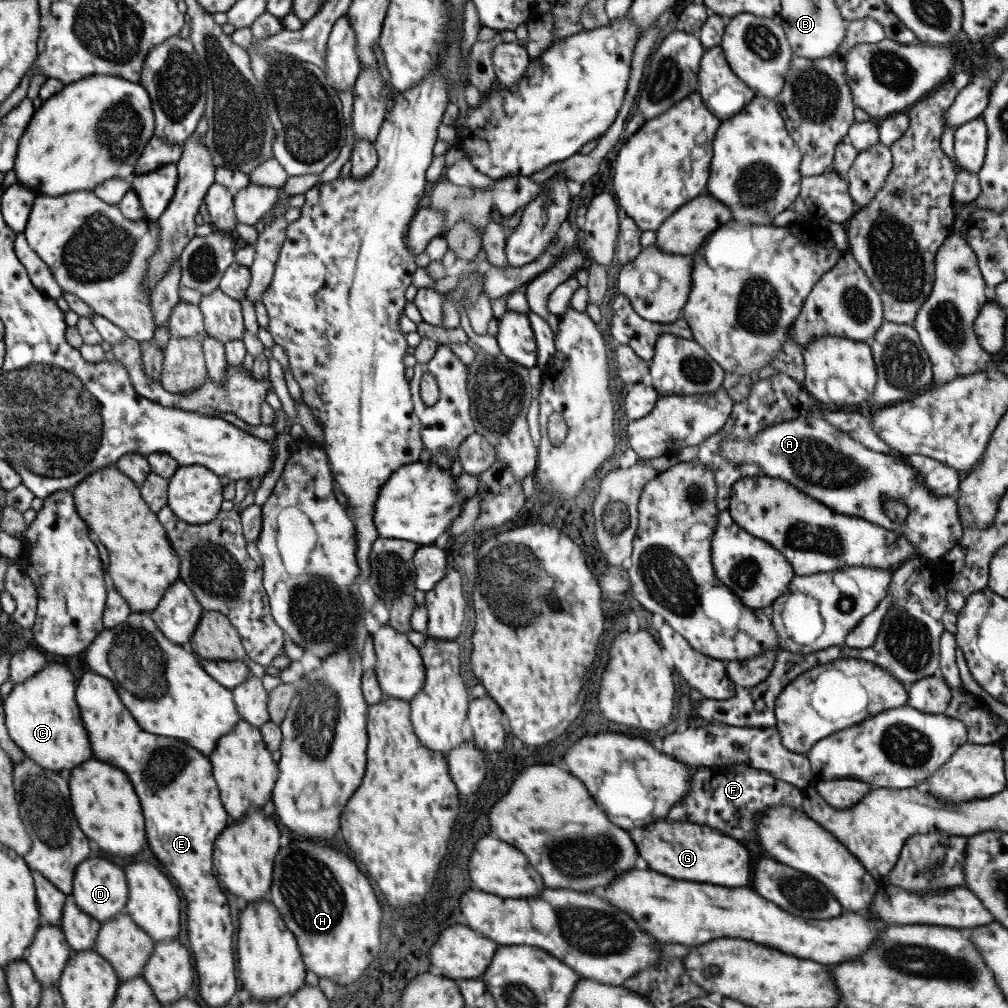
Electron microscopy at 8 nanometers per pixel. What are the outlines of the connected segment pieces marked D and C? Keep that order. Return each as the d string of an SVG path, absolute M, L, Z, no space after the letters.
M88 856L74 870L72 878L72 892L70 896L79 910L98 920L99 924L116 914L124 912L128 898L128 888L124 871L115 864L103 860L101 856Z
M46 661L33 676L12 686L2 700L4 723L9 738L21 752L40 767L49 770L71 770L91 758L87 734L74 699L76 681L64 664Z

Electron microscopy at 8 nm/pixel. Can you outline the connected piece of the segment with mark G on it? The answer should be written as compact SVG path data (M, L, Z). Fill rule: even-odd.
M659 820L647 824L641 832L637 852L651 870L675 880L707 882L715 886L735 888L735 886L747 886L751 876L751 860L743 846L739 846L733 838L719 834L717 830L697 826L691 822ZM659 850L663 850L663 854L659 854Z

